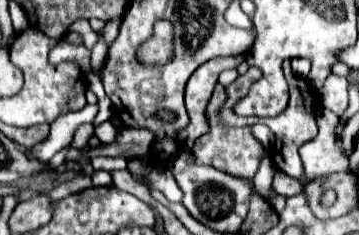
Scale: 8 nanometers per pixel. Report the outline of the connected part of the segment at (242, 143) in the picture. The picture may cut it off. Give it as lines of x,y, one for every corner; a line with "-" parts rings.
221,83
215,85
215,91
213,91
213,97
207,105
207,121
209,121
209,133
205,133
203,137
199,137
193,145
193,155
195,155
195,161
201,163
201,165
213,165
221,171
229,171
231,175
241,175
245,179
253,179
261,159
265,157
267,149
251,135
251,131
245,127
245,129
227,129
223,127
221,123
217,123
217,107
221,107
221,103
225,101
225,89

